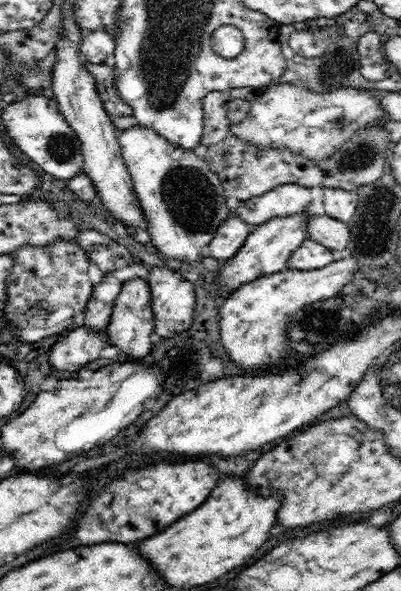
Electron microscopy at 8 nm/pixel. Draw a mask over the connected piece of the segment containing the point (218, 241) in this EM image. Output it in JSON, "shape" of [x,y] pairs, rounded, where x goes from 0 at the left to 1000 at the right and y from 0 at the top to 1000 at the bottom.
{"shape":[[[586,362],[576,364],[544,384],[521,416],[521,431],[551,442],[579,438],[589,428],[596,428],[621,394],[618,377]]]}

